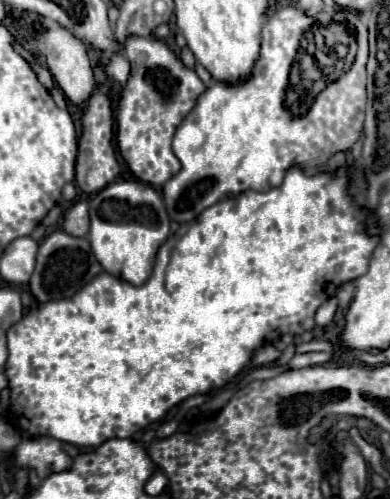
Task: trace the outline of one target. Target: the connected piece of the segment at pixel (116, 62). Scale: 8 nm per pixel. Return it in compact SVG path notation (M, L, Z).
M120 52L108 60L106 74L118 84L126 84L128 76L130 76L130 62L124 58L124 52Z

